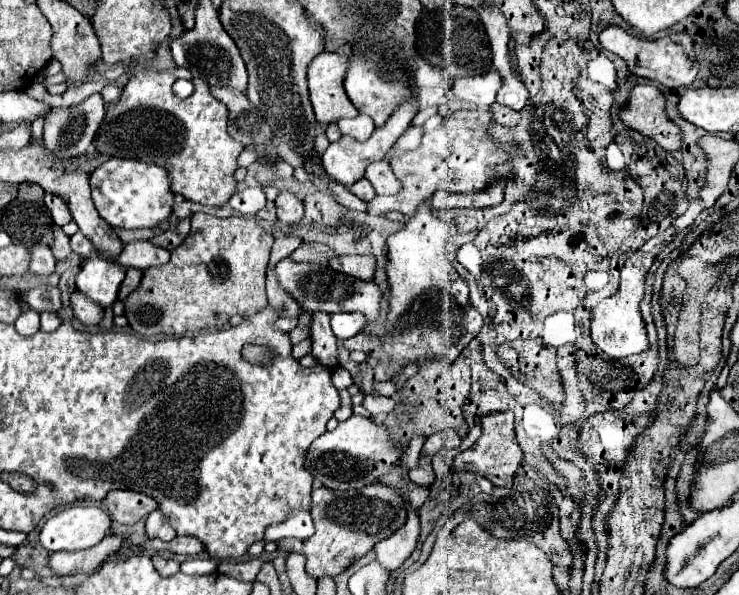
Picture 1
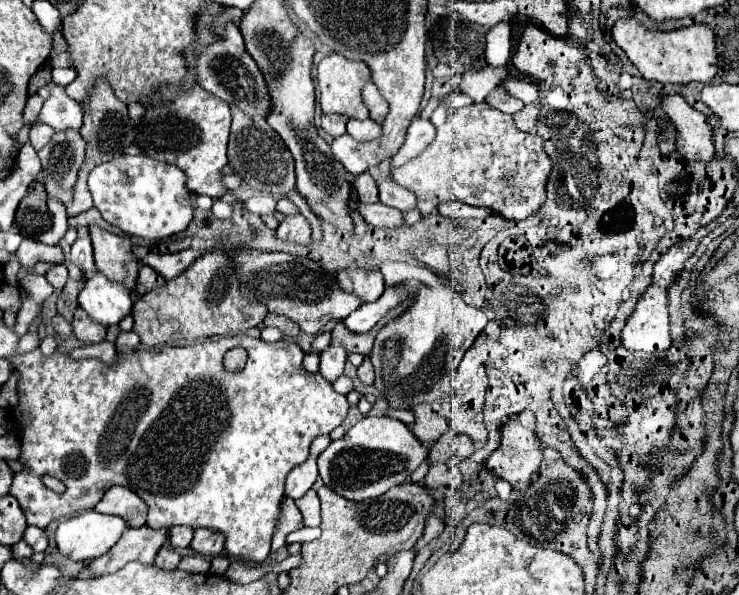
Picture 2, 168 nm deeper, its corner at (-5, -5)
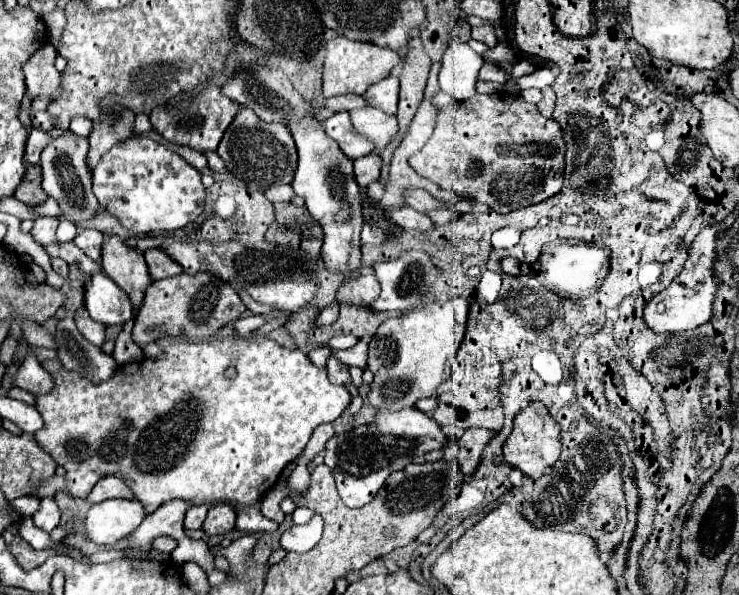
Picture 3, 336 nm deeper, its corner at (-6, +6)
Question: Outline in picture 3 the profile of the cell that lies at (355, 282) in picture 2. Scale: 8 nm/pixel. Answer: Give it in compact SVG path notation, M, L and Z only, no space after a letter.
M364 272L364 274L356 274L356 276L348 276L340 288L338 288L338 302L342 304L350 304L350 306L366 306L368 302L376 300L380 292L380 284L374 278L372 272Z

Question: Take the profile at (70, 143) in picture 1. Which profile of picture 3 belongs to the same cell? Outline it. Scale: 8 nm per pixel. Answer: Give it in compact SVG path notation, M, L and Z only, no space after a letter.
M72 132L54 138L42 152L42 188L48 196L56 198L62 216L70 218L72 222L82 222L98 214L100 204L92 192L92 176L86 166L86 154L88 154L88 140L84 136L76 136Z

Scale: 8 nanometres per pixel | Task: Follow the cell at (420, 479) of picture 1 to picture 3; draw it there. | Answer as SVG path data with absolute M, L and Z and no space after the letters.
M468 428L464 430L464 438L450 438L442 448L444 460L452 460L460 466L462 474L474 474L476 466L480 464L482 448L492 440L496 432L486 428Z

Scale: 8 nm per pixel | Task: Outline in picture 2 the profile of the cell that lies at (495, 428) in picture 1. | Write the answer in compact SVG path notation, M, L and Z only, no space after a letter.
M523 411L517 417L509 419L501 427L501 445L485 461L485 467L491 473L495 473L497 477L501 477L507 483L511 483L513 489L525 491L531 485L533 477L539 473L541 459L543 459L543 445L541 445L539 437L535 435L535 415L531 411Z

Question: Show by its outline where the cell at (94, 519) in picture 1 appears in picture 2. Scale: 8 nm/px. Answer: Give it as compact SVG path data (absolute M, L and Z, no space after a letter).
M87 509L57 529L55 541L59 551L73 561L89 561L105 555L129 525L117 515L103 515Z

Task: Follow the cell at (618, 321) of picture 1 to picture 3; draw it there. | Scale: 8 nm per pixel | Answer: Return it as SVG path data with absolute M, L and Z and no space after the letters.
M706 226L688 248L688 260L682 272L672 280L668 288L658 292L644 304L644 322L648 330L652 330L654 334L686 332L710 320L712 298L716 292L712 278L712 258L714 258L714 232L710 232L710 226Z

